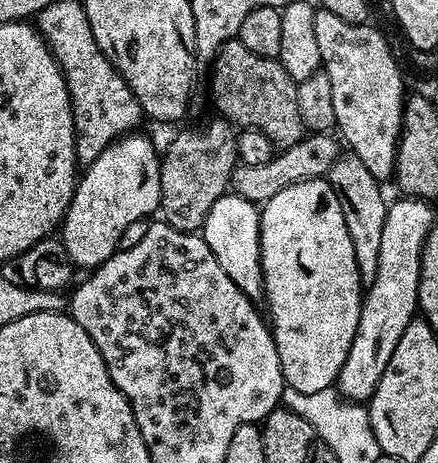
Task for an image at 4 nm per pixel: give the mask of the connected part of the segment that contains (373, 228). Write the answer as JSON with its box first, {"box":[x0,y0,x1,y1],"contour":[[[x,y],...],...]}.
{"box":[328,153,388,284],"contour":[[[343,153],[332,164],[328,181],[334,187],[336,200],[340,200],[340,212],[344,212],[344,224],[348,224],[348,236],[352,236],[352,248],[356,252],[356,268],[363,283],[368,284],[376,276],[376,264],[380,260],[380,239],[384,233],[384,220],[388,198],[382,195],[379,179],[364,168],[357,156]]]}

